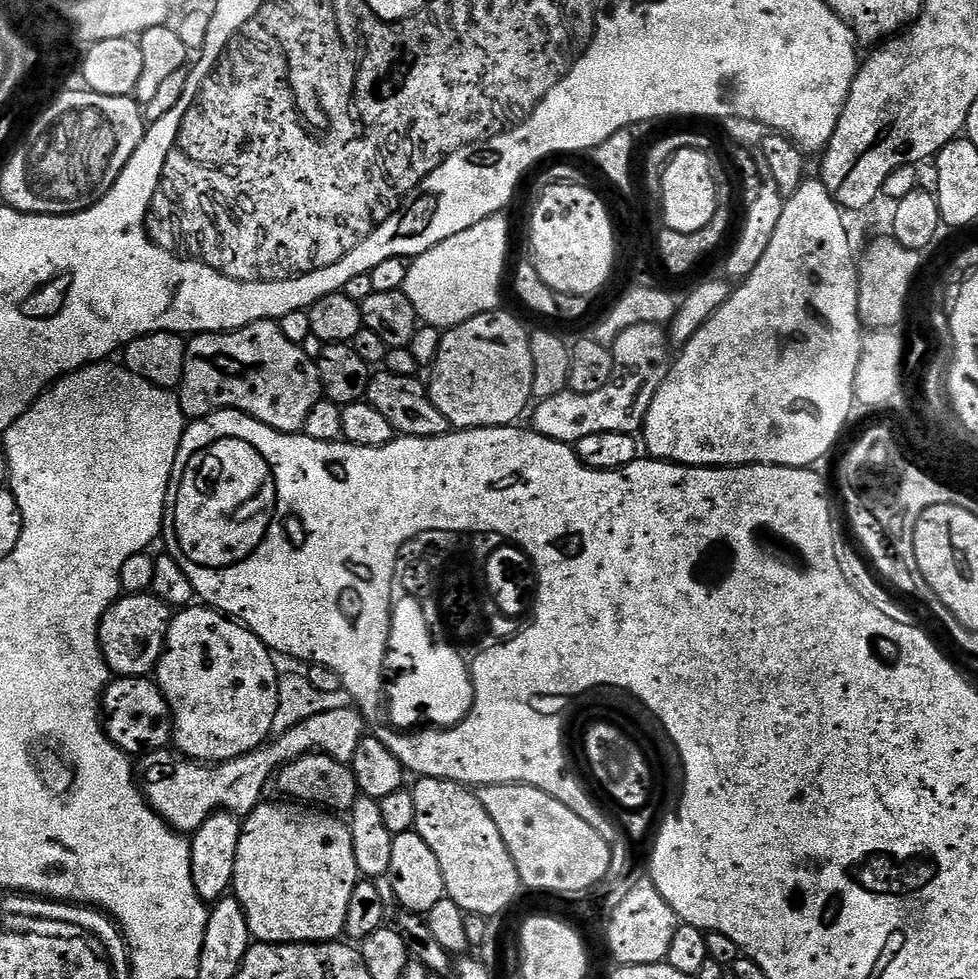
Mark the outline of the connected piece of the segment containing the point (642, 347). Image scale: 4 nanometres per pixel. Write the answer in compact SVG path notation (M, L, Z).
M639 324L630 326L630 330L622 330L612 348L612 380L606 382L602 390L594 390L594 394L578 394L569 390L539 401L530 412L531 431L569 446L575 446L590 434L639 433L650 410L650 402L654 402L654 394L658 394L658 386L666 382L666 374L672 368L674 352L671 350L669 333L659 324Z

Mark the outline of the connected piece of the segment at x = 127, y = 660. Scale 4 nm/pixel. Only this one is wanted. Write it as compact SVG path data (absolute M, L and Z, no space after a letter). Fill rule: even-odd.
M151 591L124 594L111 604L100 619L100 649L113 677L146 676L156 671L156 664L164 652L168 627L174 615L173 609Z

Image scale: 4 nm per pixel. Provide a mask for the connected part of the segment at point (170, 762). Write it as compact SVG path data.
M359 708L329 710L306 718L245 756L227 760L225 764L213 766L199 760L181 758L172 750L150 752L139 757L138 780L150 807L177 832L191 834L213 812L223 810L241 818L249 816L261 804L263 796L260 795L274 774L279 773L284 765L293 764L299 756L319 754L339 764L351 765L354 750L358 750L358 742L362 742L365 735L364 713Z

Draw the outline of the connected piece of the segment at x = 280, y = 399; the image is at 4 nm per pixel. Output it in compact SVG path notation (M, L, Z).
M259 320L244 328L237 328L235 332L201 332L193 335L187 345L186 366L178 395L189 421L201 420L203 416L220 412L223 408L233 408L235 412L244 412L274 430L296 434L303 429L306 414L310 414L311 408L322 399L316 360L308 357L301 345L290 342L275 320Z

